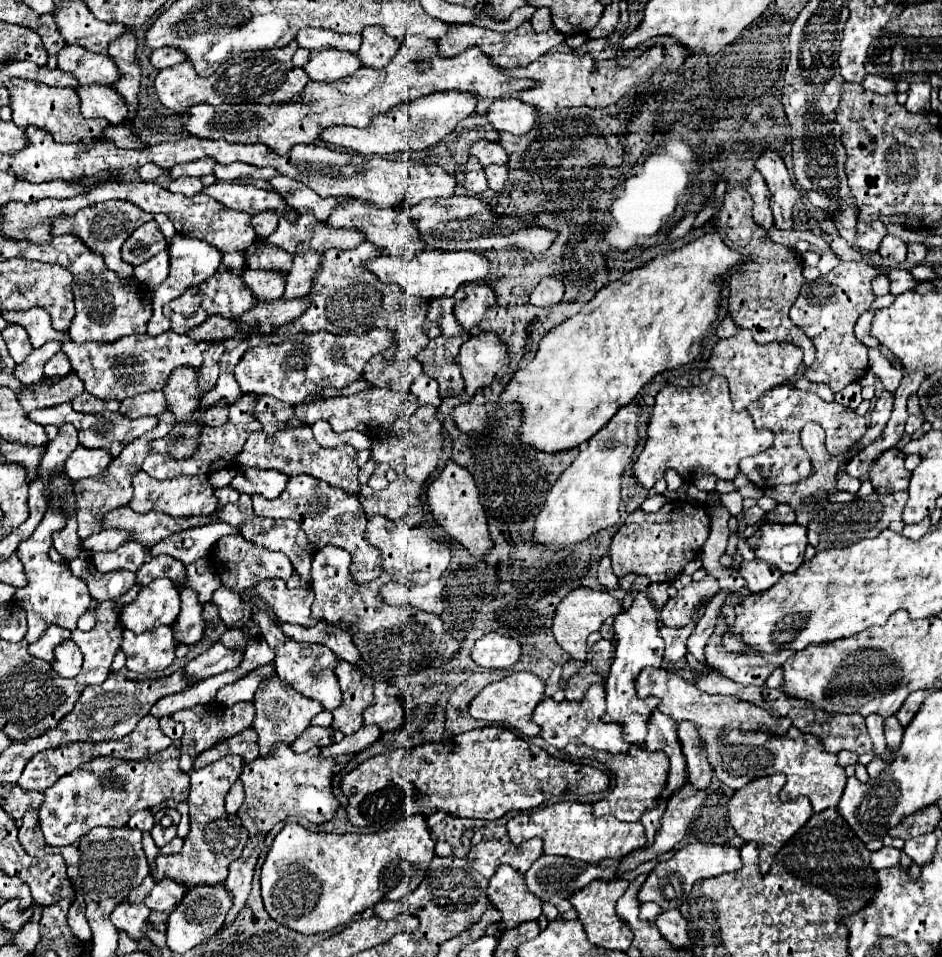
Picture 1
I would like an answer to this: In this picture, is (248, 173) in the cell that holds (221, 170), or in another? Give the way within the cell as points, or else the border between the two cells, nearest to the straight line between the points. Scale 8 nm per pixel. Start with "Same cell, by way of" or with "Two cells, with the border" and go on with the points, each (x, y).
Same cell, by way of (235, 171)

